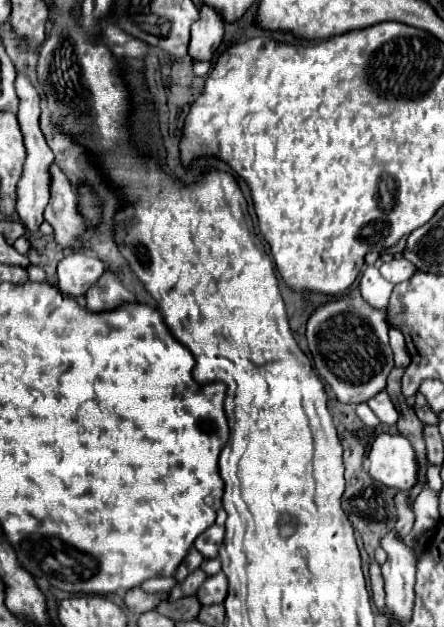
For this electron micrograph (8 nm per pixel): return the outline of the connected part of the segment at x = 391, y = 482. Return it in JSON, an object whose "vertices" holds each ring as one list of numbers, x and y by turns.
{"vertices":[[379,433,367,453,369,475,399,491,407,491,417,481,417,459,409,441,401,435]]}

